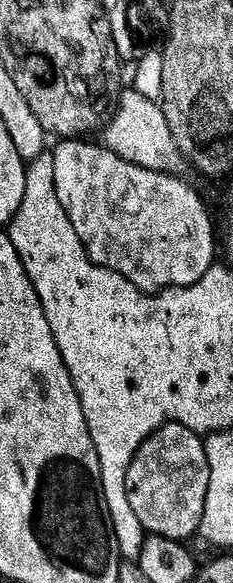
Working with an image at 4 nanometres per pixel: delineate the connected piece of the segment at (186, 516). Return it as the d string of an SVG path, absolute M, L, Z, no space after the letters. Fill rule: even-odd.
M168 422L159 426L136 450L128 465L124 491L130 508L134 508L134 516L138 516L138 524L148 534L182 543L199 535L210 482L204 444L205 439L190 428Z

